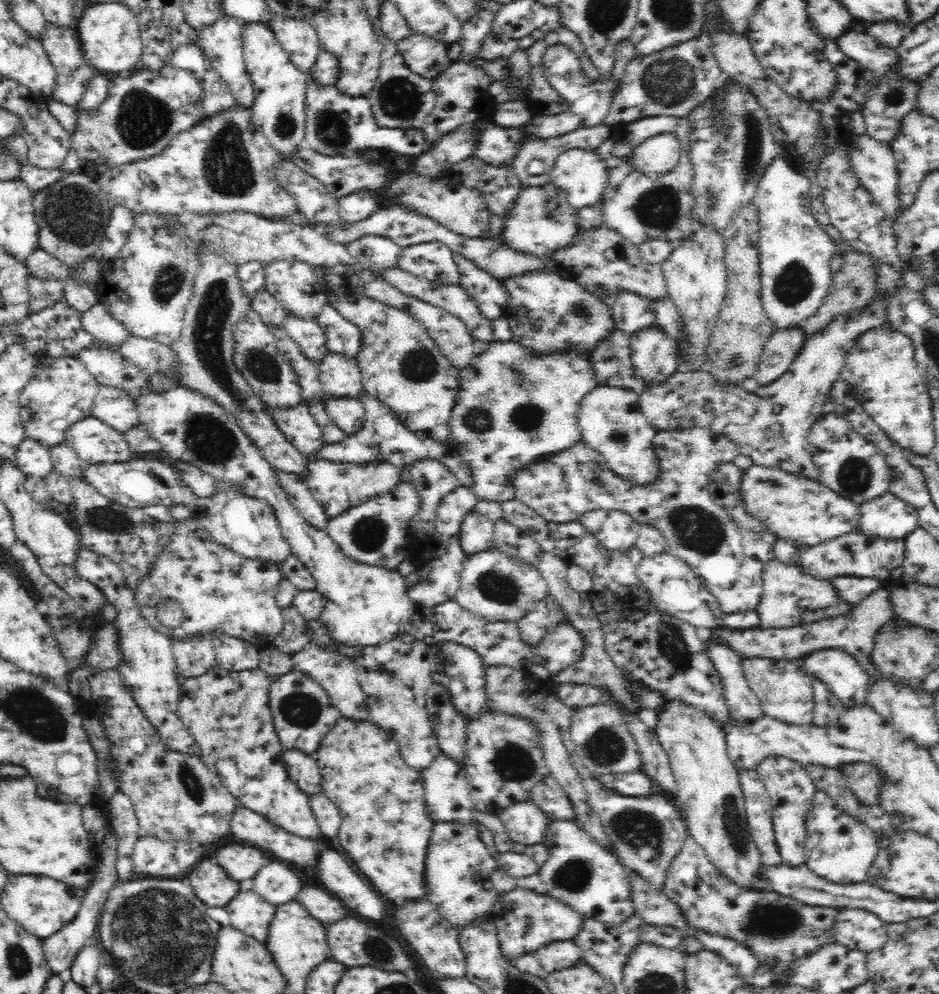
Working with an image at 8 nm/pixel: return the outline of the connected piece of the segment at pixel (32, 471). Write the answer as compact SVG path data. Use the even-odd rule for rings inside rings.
M26 438L15 455L15 464L26 476L45 478L53 471L50 449L36 440Z

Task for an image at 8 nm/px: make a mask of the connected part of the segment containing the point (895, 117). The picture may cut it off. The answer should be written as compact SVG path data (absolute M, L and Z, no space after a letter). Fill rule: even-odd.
M847 30L836 41L838 41L837 46L840 47L840 51L844 52L847 58L858 61L864 69L869 70L875 76L877 85L873 88L872 95L864 101L864 104L861 104L860 111L866 125L865 134L878 142L889 145L896 138L905 116L908 112L915 110L921 81L900 77L897 47L888 47L866 32L858 33Z

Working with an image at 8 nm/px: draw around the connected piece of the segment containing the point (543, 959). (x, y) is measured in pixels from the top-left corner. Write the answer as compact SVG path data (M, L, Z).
M573 940L554 941L541 946L532 953L548 973L570 968L583 962L581 950Z

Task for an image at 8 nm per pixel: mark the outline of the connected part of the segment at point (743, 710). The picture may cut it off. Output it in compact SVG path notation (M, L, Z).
M712 637L705 642L705 646L706 655L722 680L730 718L734 721L753 721L763 717L760 701L744 676L739 653L720 641L712 641Z

